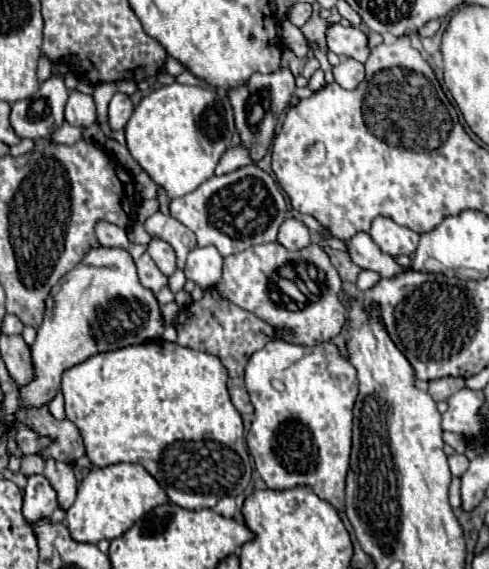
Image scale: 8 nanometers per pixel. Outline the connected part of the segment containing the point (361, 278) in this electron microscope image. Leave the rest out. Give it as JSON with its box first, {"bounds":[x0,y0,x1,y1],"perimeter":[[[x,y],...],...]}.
{"bounds":[356,269,378,291],"perimeter":[[[362,269],[360,273],[358,273],[358,281],[356,281],[356,285],[358,285],[358,289],[360,291],[366,291],[366,289],[370,289],[372,285],[376,285],[378,283],[378,273],[374,273],[374,271],[368,271],[368,269]]]}

